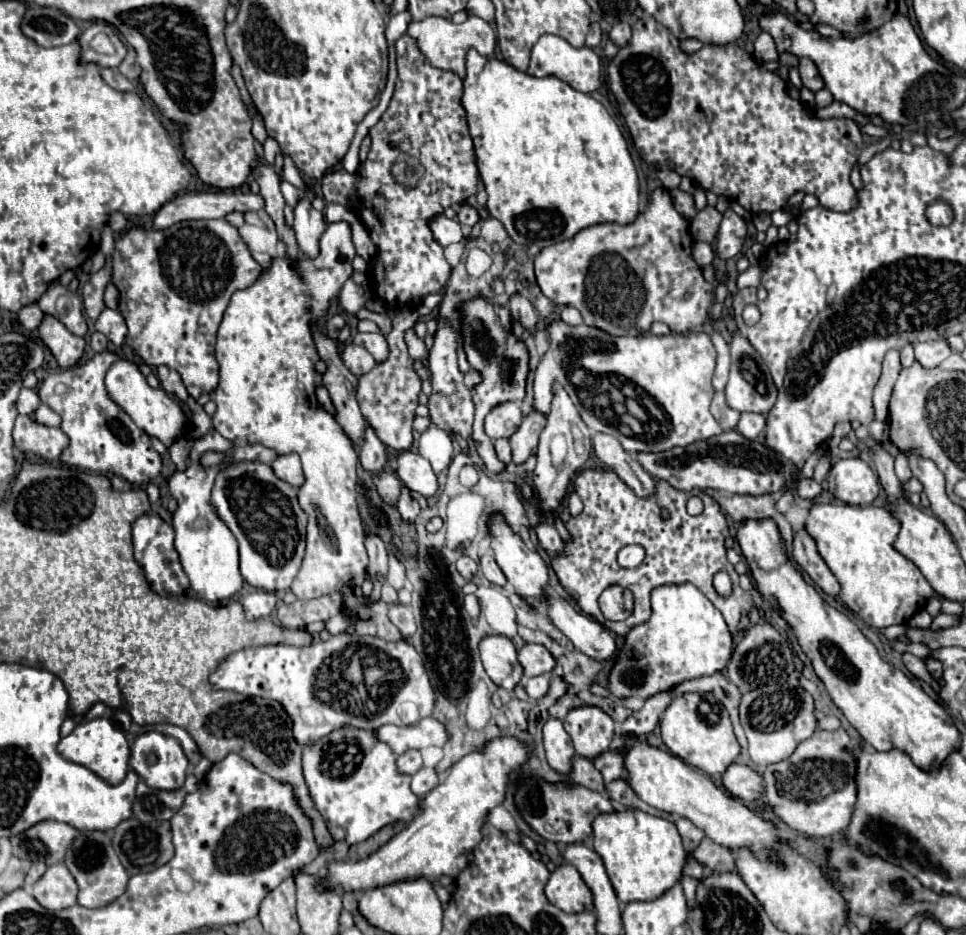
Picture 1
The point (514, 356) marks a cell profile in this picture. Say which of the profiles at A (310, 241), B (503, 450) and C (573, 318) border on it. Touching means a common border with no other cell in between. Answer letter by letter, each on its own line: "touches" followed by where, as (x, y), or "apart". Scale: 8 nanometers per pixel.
A: apart
B: touches (499, 458)
C: apart

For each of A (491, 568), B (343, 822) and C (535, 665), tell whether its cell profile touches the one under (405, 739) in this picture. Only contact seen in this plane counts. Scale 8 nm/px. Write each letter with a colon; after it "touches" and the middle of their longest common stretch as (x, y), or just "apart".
A: apart
B: touches (385, 743)
C: apart

